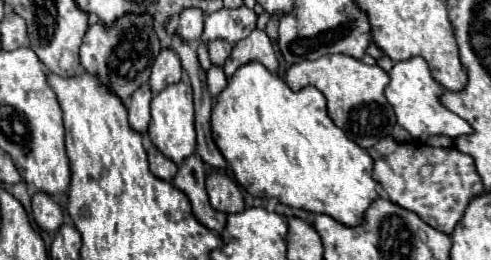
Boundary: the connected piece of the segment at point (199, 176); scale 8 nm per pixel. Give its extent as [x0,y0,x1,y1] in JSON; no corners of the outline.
[172,155,226,233]

